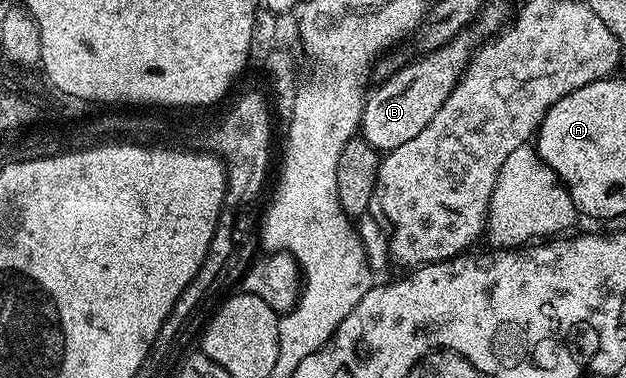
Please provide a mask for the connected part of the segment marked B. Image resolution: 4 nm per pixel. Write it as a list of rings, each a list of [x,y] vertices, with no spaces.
[[[462,34],[446,45],[429,50],[429,55],[398,68],[373,95],[371,92],[365,98],[359,134],[372,148],[381,153],[393,151],[398,145],[406,145],[410,137],[418,137],[430,125],[434,113],[442,109],[446,97],[450,97],[454,85],[468,68],[474,54],[470,36]]]

